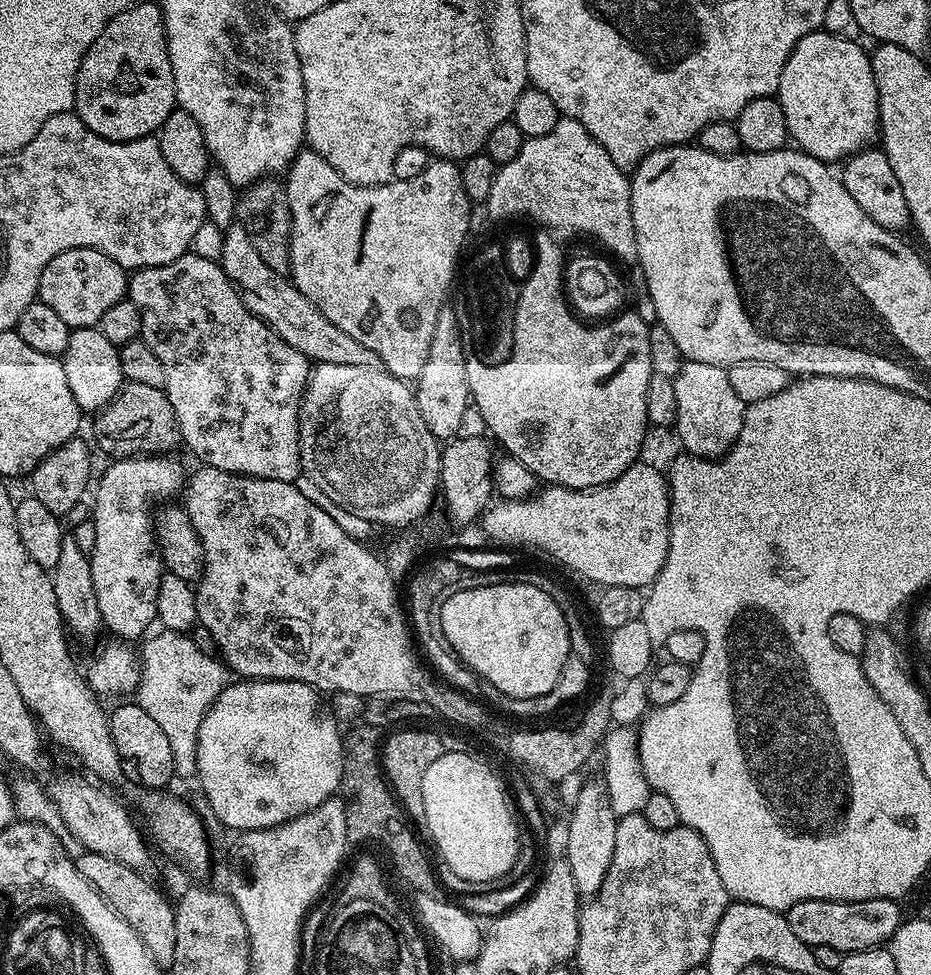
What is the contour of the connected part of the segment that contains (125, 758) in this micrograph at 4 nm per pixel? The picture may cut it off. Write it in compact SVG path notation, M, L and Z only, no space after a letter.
M120 702L116 709L111 709L108 725L114 738L114 750L118 752L120 770L125 777L129 776L136 784L141 784L144 790L164 790L167 784L174 780L174 750L170 750L170 742L166 733L158 727L158 722L142 710L135 702Z

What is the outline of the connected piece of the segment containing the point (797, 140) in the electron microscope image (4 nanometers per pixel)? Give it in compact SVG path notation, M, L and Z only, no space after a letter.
M823 30L806 34L790 54L782 70L778 99L782 114L786 114L786 126L791 143L799 151L825 162L843 162L850 156L863 152L877 139L880 130L878 90L874 86L872 58L854 40L831 36Z

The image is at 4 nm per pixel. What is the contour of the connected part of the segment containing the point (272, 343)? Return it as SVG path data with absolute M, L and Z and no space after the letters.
M186 254L174 262L166 262L166 266L150 266L135 269L128 277L127 299L138 306L142 314L142 339L150 350L154 350L158 362L166 369L166 382L163 390L170 398L170 406L174 406L174 418L178 418L178 430L183 447L189 448L200 459L201 465L226 470L230 474L242 474L254 478L266 478L291 484L301 479L300 471L300 399L304 397L304 387L308 384L310 362L294 346L287 344L270 325L255 316L244 304L244 298L236 290L230 277L220 269L219 263L201 256Z

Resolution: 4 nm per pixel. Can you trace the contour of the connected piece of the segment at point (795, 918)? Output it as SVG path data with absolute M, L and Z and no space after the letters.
M886 898L869 900L803 900L787 910L790 930L809 948L831 946L834 950L857 952L867 948L879 948L887 945L892 935L900 929L902 915L901 905Z

